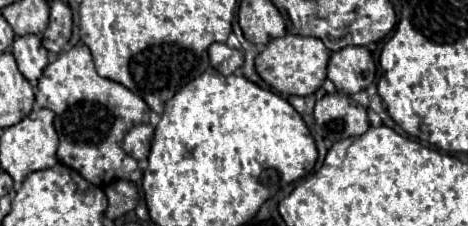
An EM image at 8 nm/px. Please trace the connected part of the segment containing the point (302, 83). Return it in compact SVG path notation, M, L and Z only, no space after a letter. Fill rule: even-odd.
M287 34L283 38L271 40L265 50L255 58L255 70L263 78L267 86L273 90L289 96L309 96L317 88L321 88L325 76L327 76L327 62L329 62L329 50L319 38L313 36L295 36Z

